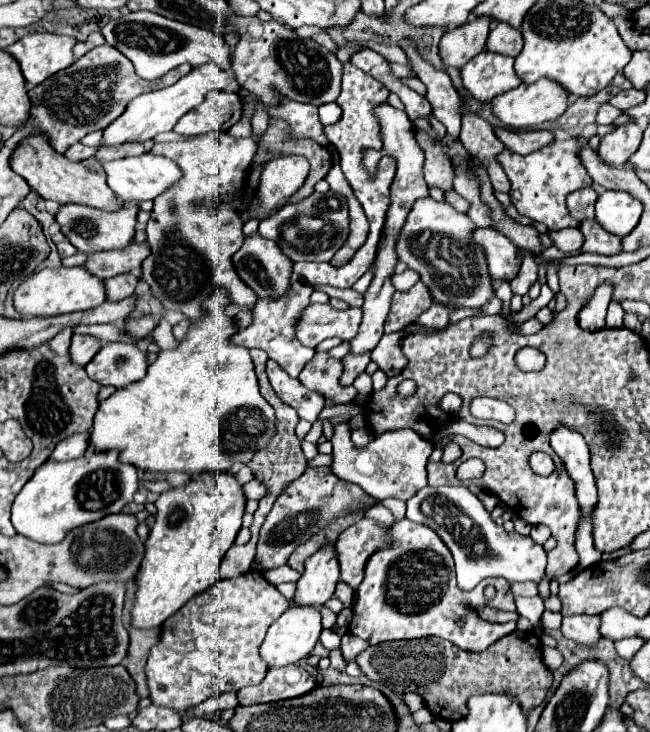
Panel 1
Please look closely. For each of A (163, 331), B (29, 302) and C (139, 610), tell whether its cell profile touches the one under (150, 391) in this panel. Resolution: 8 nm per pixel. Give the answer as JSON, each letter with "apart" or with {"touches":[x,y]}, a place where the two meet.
{"A":{"touches":[171,349]},"B":"apart","C":{"touches":[214,471]}}

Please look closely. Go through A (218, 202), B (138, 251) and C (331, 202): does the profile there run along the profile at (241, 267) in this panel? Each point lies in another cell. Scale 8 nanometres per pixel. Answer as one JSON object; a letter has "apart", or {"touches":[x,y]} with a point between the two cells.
{"A":{"touches":[239,275]},"B":"apart","C":{"touches":[277,245]}}

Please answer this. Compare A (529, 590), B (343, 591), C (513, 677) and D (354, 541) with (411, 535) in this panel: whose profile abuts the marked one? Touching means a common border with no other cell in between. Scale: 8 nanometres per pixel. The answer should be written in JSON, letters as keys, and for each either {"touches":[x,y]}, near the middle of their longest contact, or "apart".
{"A":{"touches":[509,591]},"B":{"touches":[354,599]},"C":{"touches":[444,639]},"D":{"touches":[370,555]}}

